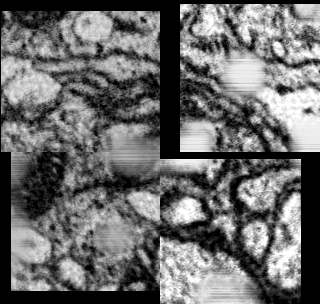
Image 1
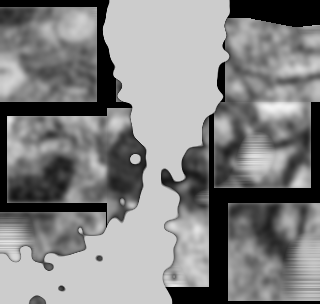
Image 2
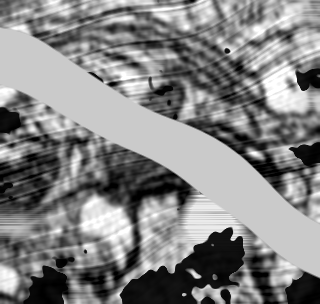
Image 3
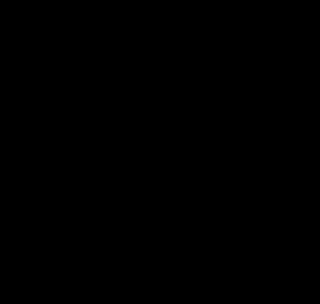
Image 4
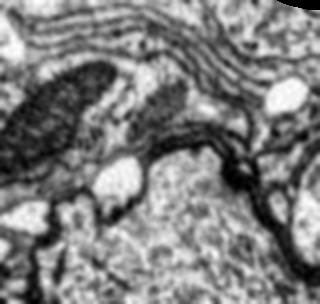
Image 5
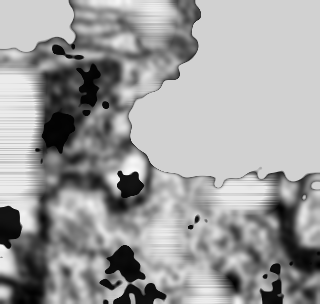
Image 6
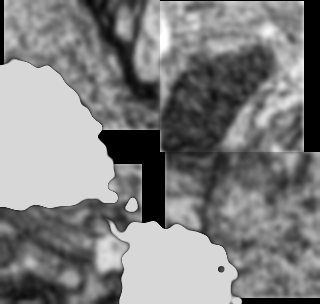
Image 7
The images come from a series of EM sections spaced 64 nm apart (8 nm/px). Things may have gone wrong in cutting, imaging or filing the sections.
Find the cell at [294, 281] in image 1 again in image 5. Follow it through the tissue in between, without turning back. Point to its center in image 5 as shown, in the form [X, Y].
[318, 232]

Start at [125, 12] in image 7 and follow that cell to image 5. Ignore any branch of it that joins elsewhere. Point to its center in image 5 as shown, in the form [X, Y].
[278, 203]

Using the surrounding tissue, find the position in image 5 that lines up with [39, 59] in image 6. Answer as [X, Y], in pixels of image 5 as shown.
[32, 57]

